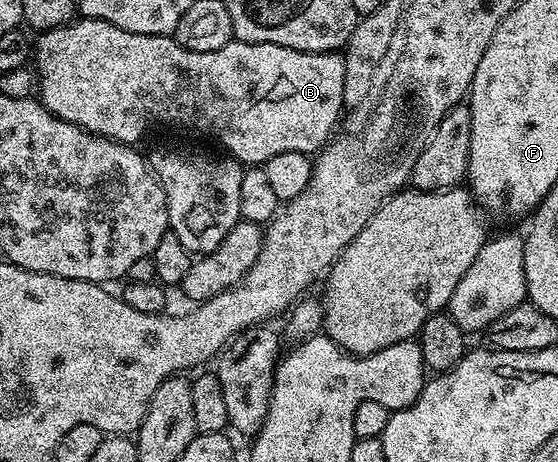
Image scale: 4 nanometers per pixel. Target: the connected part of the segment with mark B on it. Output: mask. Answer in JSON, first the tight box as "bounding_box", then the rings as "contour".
{"bounding_box":[35,18,347,166],"contour":[[[77,18],[62,28],[48,28],[40,33],[35,40],[35,72],[39,77],[39,99],[45,105],[46,110],[54,112],[61,120],[77,124],[88,132],[94,132],[96,136],[106,136],[108,140],[118,140],[120,144],[136,145],[137,139],[148,130],[152,124],[182,124],[185,128],[194,128],[213,140],[222,144],[224,151],[234,160],[245,166],[263,166],[275,154],[287,154],[288,152],[316,153],[325,147],[334,135],[333,127],[341,116],[341,107],[345,104],[347,93],[345,91],[345,58],[337,52],[300,52],[291,50],[287,46],[275,46],[274,44],[248,44],[239,39],[223,46],[219,50],[210,52],[196,52],[179,46],[172,35],[152,36],[151,34],[135,34],[123,30],[106,20],[90,20]]]}

